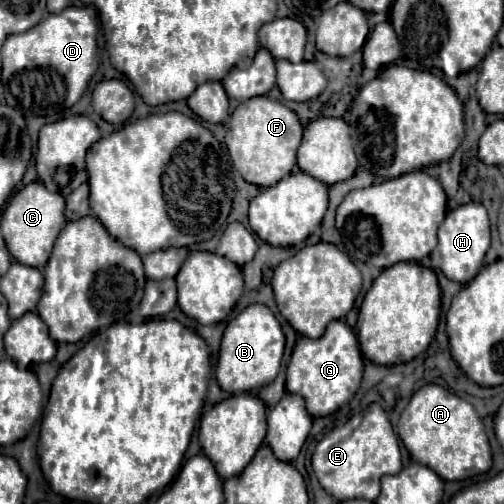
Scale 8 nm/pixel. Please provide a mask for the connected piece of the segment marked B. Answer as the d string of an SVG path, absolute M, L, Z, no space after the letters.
M265 304L247 306L225 328L219 362L215 370L219 386L233 394L257 392L261 386L275 380L283 360L283 350L285 350L285 336L273 312Z

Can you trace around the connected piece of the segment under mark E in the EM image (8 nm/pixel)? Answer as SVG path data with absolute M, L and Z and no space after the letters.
M371 404L353 432L345 432L345 428L341 432L331 430L313 452L313 470L321 486L337 500L375 500L379 494L379 478L383 474L399 474L401 470L399 440L383 408Z

